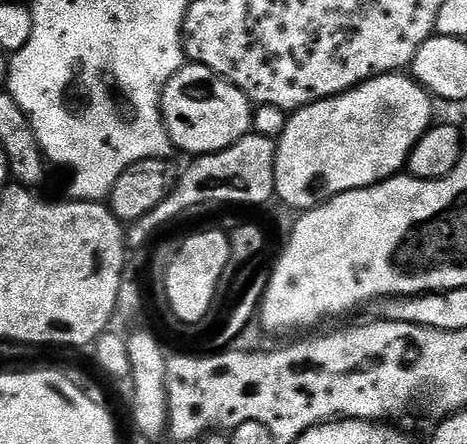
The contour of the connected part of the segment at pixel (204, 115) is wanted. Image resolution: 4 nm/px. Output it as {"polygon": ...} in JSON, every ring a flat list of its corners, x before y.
{"polygon":[[185,64,169,80,169,84,163,90,163,123,167,129,167,135,171,138,172,147,176,151,184,150,187,156,201,154,215,154,218,150,229,148,237,140,241,140,247,134,252,133,251,115,253,103,237,87,227,82,220,74,215,74,209,68]]}

